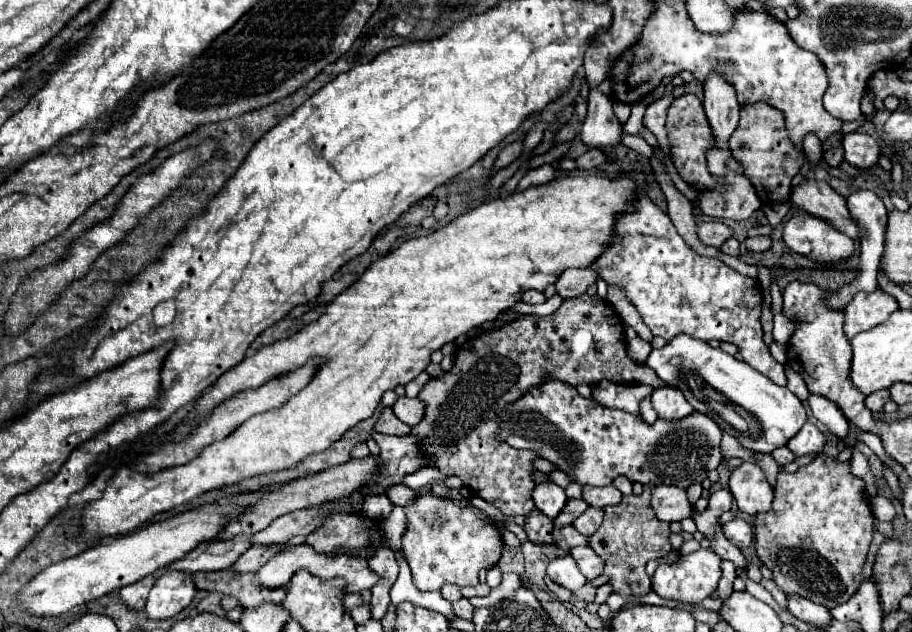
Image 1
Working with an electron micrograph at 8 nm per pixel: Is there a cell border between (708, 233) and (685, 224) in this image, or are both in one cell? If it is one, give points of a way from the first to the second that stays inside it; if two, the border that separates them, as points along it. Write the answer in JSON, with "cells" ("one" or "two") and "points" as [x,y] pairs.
{"cells":"two","points":[[697,221],[696,236],[699,238],[699,241],[702,244],[720,248]]}

